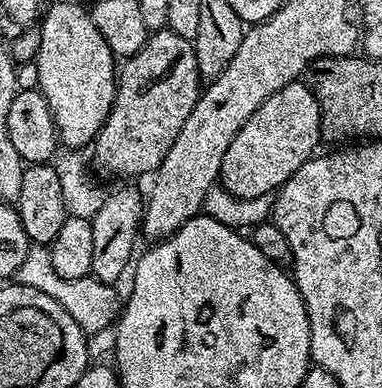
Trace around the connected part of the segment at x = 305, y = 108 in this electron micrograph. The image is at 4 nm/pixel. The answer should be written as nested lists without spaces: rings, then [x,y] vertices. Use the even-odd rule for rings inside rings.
[[[296,81],[277,89],[259,106],[257,113],[241,125],[233,137],[225,161],[221,161],[221,186],[235,200],[262,200],[278,192],[316,154],[321,143],[321,109],[306,82]],[[271,191],[271,192],[270,192]]]

